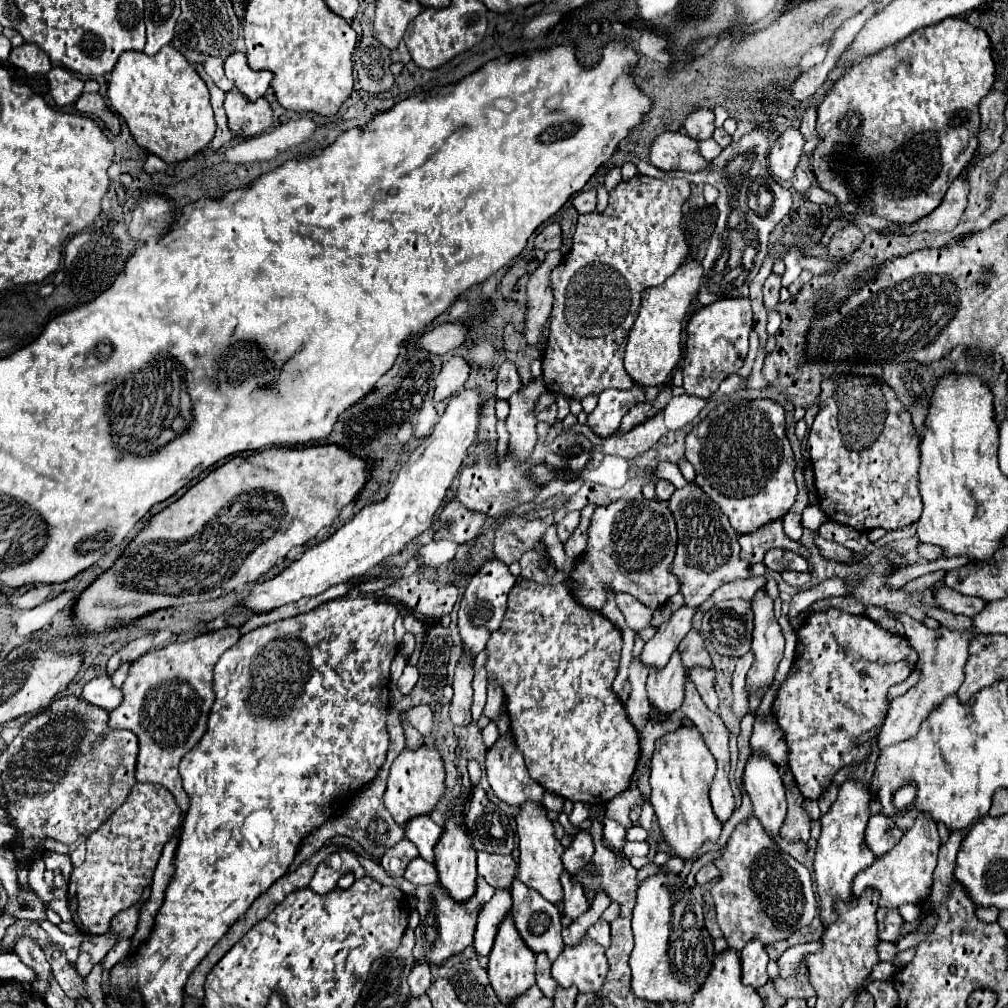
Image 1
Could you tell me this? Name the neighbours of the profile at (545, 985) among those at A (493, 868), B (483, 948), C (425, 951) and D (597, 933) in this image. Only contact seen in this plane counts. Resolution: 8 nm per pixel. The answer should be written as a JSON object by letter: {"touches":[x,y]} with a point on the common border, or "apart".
{"A":"apart","B":"apart","C":"apart","D":"apart"}

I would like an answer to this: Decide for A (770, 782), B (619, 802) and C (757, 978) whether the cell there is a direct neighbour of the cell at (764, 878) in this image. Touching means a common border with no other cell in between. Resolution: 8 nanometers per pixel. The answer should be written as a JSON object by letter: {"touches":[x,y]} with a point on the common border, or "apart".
{"A":{"touches":[762,826]},"B":"apart","C":{"touches":[754,939]}}

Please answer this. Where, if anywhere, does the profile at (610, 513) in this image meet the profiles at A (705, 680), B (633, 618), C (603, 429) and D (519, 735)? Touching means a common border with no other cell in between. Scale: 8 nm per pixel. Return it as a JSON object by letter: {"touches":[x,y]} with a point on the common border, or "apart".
{"A":"apart","B":{"touches":[636,599]},"C":"apart","D":{"touches":[581,604]}}

